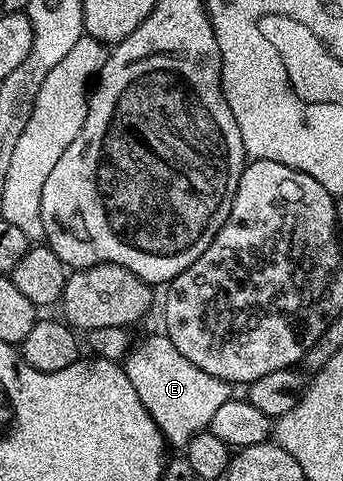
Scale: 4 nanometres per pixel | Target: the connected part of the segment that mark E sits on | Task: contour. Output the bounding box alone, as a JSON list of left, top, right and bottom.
[123,334,235,448]

